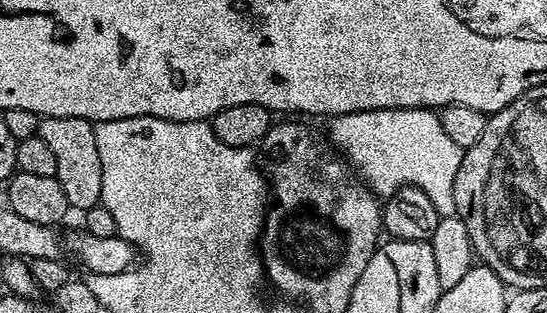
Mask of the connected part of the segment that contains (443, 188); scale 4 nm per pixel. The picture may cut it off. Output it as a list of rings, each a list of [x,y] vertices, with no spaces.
[[[393,107],[392,109],[380,109],[379,111],[357,111],[347,115],[335,115],[333,119],[337,123],[352,123],[352,133],[362,139],[366,151],[376,157],[376,161],[370,163],[361,176],[361,182],[365,183],[375,195],[389,197],[402,187],[415,187],[424,189],[428,201],[436,205],[439,216],[452,215],[456,212],[456,173],[460,169],[463,148],[457,147],[444,133],[437,114],[425,107]]]

